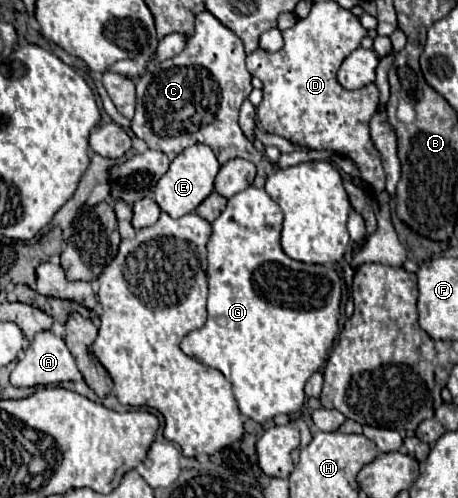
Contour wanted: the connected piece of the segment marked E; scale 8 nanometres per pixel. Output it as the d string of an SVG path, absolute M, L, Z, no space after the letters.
M195 143L181 151L169 165L169 171L159 179L155 187L155 201L161 211L169 213L171 217L183 217L199 207L199 203L213 191L213 181L219 171L219 163L205 143Z

